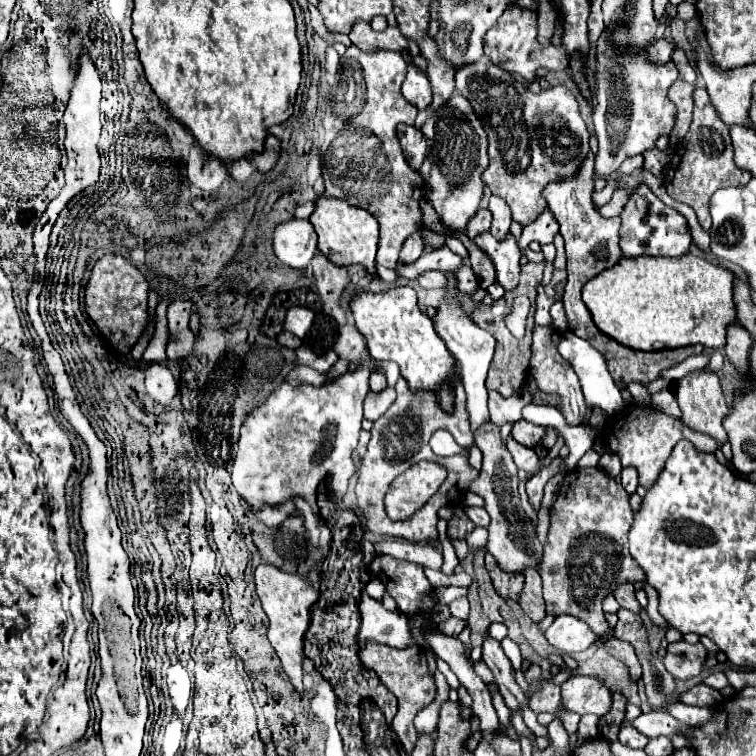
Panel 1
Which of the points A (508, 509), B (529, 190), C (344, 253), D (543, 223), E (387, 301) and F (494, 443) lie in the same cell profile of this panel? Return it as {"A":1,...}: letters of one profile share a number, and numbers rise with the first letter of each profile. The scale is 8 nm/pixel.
{"A":1,"B":2,"C":3,"D":4,"E":5,"F":1}

